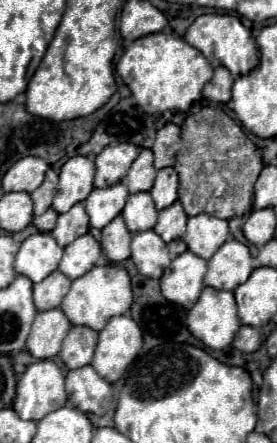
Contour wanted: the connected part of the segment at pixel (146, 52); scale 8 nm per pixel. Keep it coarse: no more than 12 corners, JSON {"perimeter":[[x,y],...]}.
{"perimeter":[[176,33],[136,39],[116,63],[146,113],[188,111],[212,65]]}

